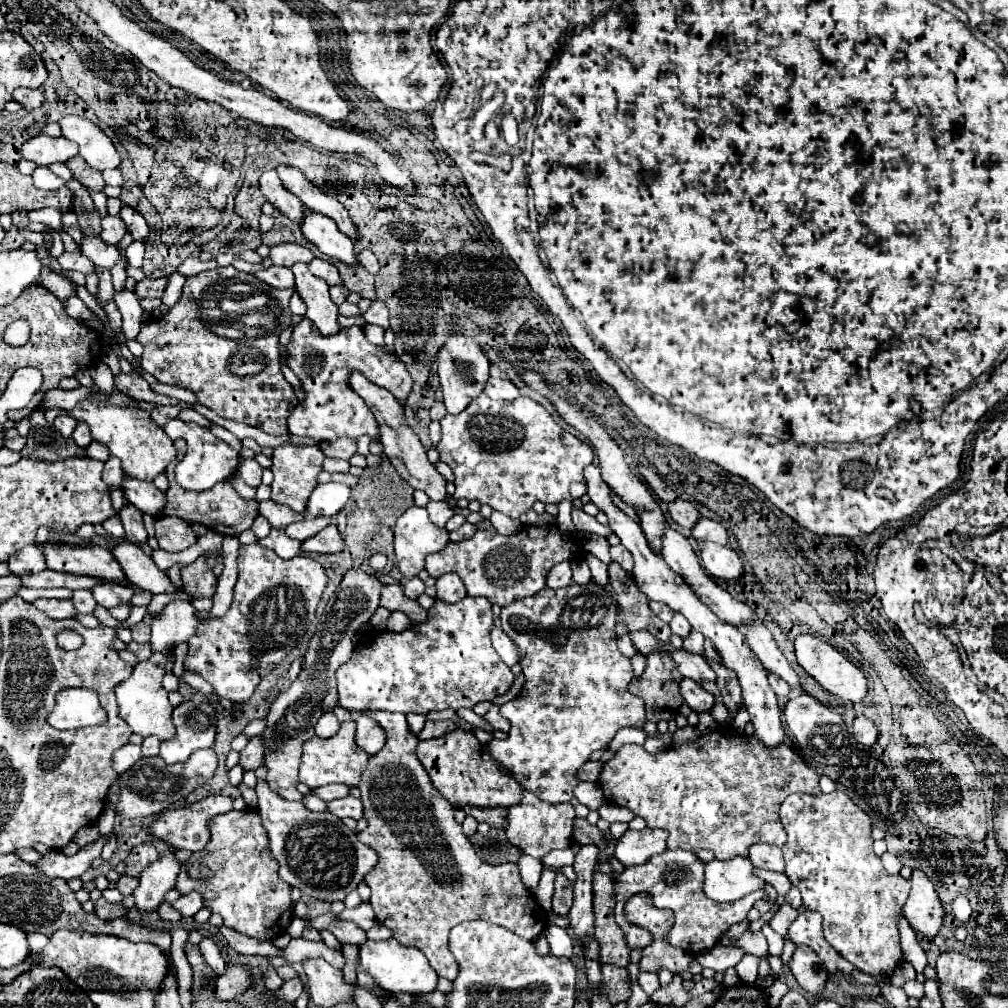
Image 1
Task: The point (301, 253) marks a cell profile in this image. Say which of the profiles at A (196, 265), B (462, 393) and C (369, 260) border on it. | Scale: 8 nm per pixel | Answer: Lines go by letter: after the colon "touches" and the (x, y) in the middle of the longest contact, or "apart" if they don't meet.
A: apart
B: apart
C: apart

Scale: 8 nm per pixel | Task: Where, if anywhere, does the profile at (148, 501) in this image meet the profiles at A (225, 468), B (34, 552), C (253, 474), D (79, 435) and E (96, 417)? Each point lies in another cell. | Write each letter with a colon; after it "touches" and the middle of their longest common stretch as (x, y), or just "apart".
A: apart
B: apart
C: apart
D: apart
E: touches (138, 478)

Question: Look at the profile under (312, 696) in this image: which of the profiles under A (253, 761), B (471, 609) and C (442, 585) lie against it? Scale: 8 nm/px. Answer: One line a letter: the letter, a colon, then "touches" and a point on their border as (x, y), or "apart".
A: touches (262, 750)
B: touches (337, 670)
C: apart

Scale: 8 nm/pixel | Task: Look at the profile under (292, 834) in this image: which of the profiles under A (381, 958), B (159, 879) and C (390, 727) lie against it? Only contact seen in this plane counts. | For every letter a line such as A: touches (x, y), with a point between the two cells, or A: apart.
A: apart
B: apart
C: touches (372, 848)

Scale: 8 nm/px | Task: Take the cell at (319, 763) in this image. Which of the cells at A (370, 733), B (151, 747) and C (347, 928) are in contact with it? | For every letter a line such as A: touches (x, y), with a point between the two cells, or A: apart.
A: touches (355, 740)
B: apart
C: apart

